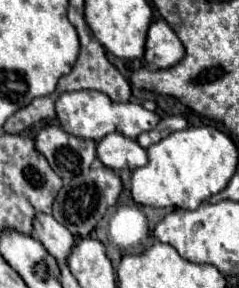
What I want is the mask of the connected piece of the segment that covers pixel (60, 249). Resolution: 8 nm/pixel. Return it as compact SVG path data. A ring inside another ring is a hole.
M38 214L36 216L36 240L42 242L42 246L58 260L66 262L70 256L70 250L74 246L74 236L68 228L64 228L60 222L54 220L50 214Z

